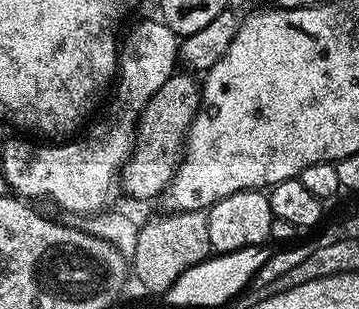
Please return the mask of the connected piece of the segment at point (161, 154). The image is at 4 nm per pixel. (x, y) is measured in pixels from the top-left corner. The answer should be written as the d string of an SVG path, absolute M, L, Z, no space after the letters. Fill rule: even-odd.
M190 73L170 75L168 81L164 81L164 85L156 89L156 93L152 93L148 105L142 110L142 116L138 118L134 151L130 160L122 167L120 187L125 194L127 191L134 199L157 200L165 192L178 172L178 164L182 161L182 152L186 145L186 134L201 106L200 83Z

